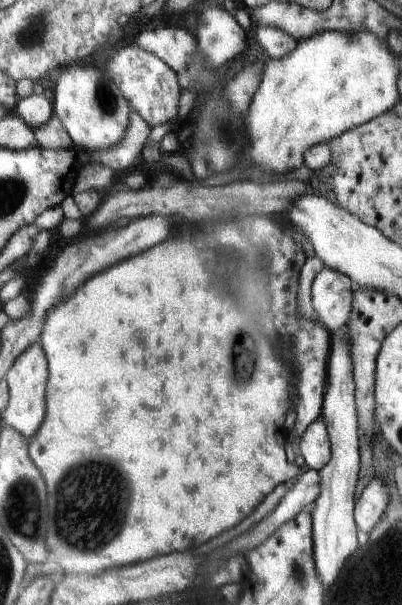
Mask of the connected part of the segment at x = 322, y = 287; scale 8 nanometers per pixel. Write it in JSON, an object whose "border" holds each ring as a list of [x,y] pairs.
{"border":[[[324,268],[311,284],[315,318],[335,333],[349,322],[353,312],[354,284],[348,275]]]}

